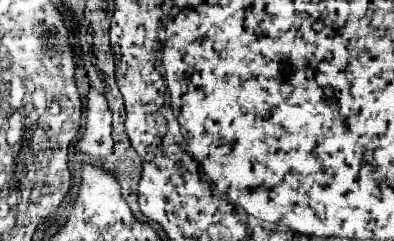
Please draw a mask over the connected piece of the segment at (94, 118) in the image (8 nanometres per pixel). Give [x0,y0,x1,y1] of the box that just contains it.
[77,88,113,158]

